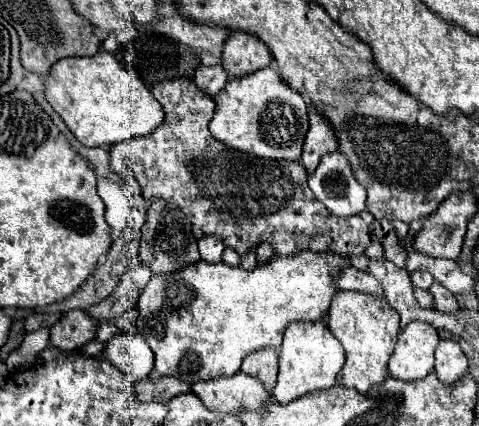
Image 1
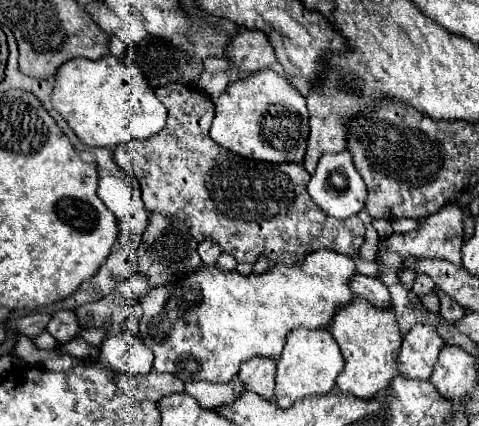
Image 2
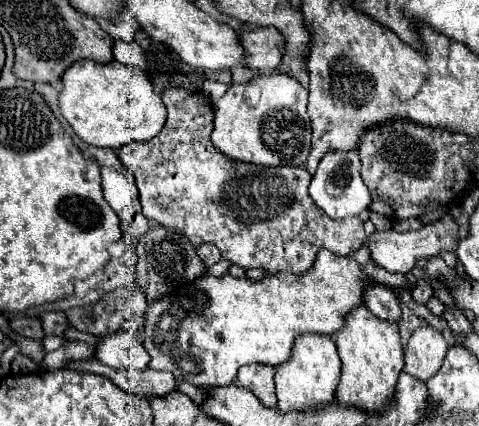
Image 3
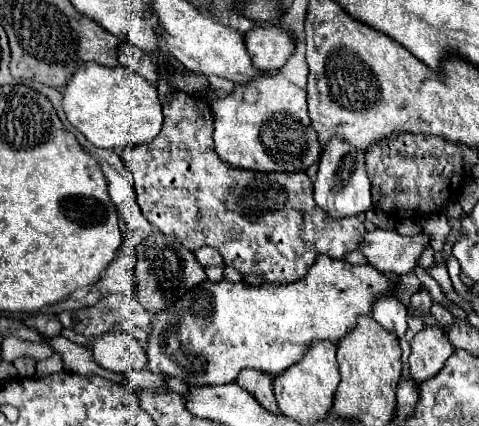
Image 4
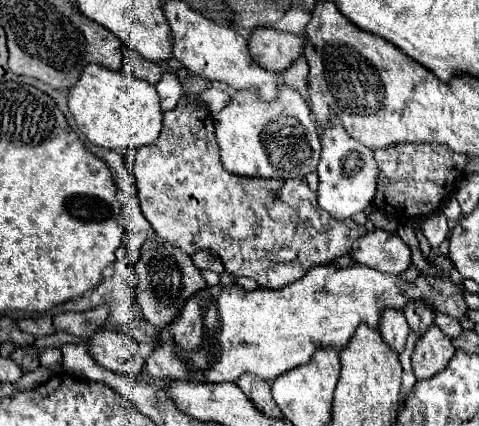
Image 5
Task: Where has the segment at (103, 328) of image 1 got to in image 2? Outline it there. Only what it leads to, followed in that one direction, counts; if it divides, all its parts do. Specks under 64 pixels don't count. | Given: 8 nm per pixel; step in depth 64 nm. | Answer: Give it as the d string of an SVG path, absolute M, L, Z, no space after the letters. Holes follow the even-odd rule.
M84 330L84 332L78 332L78 336L82 340L86 340L88 344L92 344L92 346L100 346L100 342L106 338L106 332L100 332L100 330Z

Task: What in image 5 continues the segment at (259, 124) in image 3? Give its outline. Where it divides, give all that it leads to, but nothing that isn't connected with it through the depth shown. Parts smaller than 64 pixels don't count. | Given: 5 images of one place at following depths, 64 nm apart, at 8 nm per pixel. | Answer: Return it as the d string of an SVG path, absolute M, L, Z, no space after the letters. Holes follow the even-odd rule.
M284 88L280 92L280 100L276 102L262 102L256 100L254 92L236 92L230 104L213 115L215 137L220 146L220 156L224 168L230 174L246 176L246 178L306 178L310 172L316 172L318 158L320 158L320 140L318 128L310 116L308 102L292 88Z

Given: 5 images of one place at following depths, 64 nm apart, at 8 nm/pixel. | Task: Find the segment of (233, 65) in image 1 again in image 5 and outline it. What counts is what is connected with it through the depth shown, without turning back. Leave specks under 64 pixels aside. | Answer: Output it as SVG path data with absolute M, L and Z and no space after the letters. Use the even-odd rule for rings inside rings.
M256 28L248 40L252 58L270 72L288 70L304 52L304 38L276 28Z

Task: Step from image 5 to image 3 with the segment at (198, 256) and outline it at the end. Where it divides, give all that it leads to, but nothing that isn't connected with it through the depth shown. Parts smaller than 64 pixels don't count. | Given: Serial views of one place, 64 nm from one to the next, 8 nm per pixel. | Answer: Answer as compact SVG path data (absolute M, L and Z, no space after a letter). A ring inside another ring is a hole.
M204 244L204 246L198 246L198 256L200 256L200 260L206 264L206 266L212 266L212 264L216 264L222 256L220 256L220 252L218 252L218 248L214 246L214 244Z

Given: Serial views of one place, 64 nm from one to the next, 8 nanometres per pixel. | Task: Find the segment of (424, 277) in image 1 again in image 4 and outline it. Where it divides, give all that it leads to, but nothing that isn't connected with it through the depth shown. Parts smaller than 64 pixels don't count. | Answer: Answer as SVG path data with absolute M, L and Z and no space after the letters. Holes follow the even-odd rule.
M420 288L420 290L414 292L412 298L410 298L408 314L414 316L414 318L418 318L418 320L422 320L424 316L430 314L430 306L432 306L432 298L430 298L428 290L426 290L426 288Z

